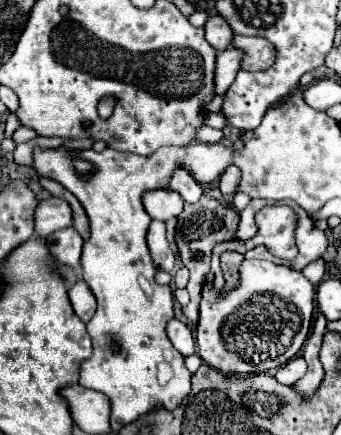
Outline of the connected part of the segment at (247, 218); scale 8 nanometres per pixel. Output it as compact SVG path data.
M252 199L248 207L240 213L240 223L238 223L238 239L250 239L256 233L256 223L254 223L254 213L262 209L262 205L268 205L266 199Z

